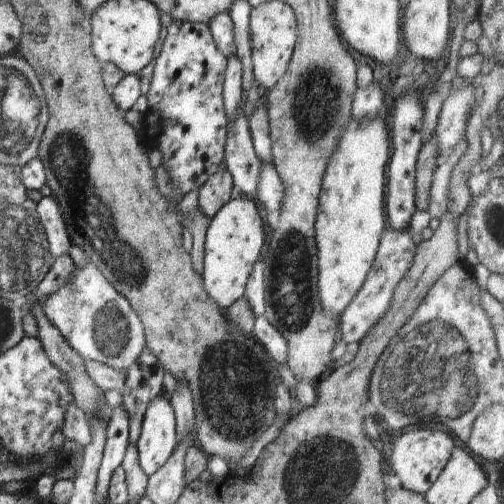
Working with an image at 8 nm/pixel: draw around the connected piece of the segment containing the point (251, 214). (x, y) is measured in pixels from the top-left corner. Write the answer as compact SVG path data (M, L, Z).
M248 198L230 199L211 218L205 236L203 258L203 287L221 310L226 310L243 297L245 286L254 265L260 258L260 250L266 242L262 219L256 204Z

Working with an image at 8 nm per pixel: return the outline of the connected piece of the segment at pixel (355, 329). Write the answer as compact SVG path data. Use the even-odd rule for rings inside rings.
M390 226L384 228L374 262L368 271L362 288L356 293L356 296L350 301L342 314L338 316L338 338L342 338L346 344L362 341L368 330L375 325L375 322L386 314L391 305L395 288L408 272L415 255L417 245L414 244L411 236L408 228L402 231L395 231Z

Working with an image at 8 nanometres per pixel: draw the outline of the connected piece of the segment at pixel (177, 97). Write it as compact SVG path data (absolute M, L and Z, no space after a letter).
M173 20L167 27L168 34L163 48L156 58L148 92L150 112L160 114L162 134L158 137L158 150L162 155L161 165L165 166L169 182L179 195L187 195L199 188L220 168L225 155L227 137L227 114L223 105L223 80L227 58L222 54L207 23L193 23Z

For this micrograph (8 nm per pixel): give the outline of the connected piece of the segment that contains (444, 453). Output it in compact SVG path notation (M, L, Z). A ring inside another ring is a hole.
M422 422L414 427L407 428L396 434L393 441L393 450L389 462L392 464L402 488L426 494L427 490L440 476L454 450L454 440L442 430L431 429Z

